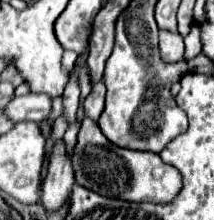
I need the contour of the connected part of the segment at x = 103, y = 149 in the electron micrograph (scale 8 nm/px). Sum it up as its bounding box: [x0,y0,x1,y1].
[72,119,182,203]

